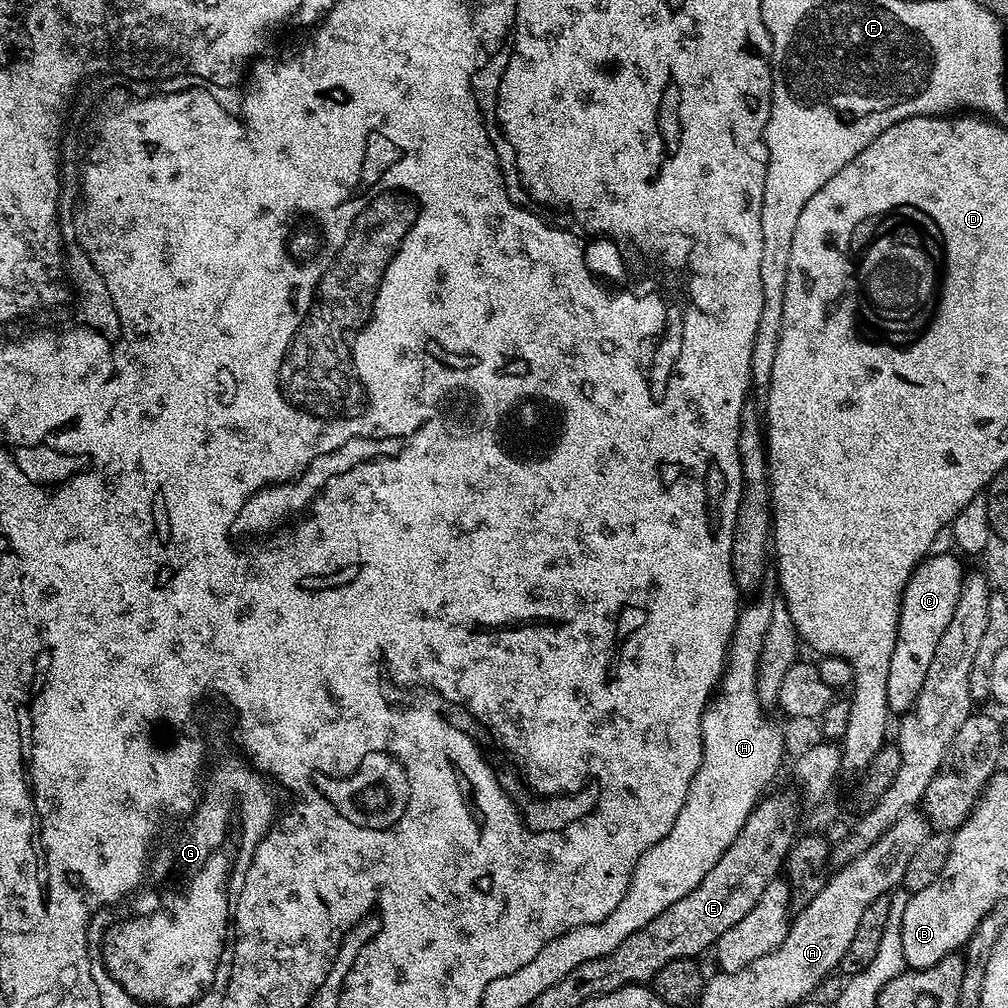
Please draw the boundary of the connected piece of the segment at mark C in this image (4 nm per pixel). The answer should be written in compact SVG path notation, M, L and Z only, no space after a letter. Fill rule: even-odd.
M938 552L920 561L904 587L894 654L890 654L890 674L886 674L886 698L892 714L903 714L912 709L912 703L922 690L922 682L926 682L926 670L930 670L934 650L938 650L938 638L942 638L946 626L950 626L950 618L954 618L954 606L958 606L964 585L966 568L960 565L961 557Z

